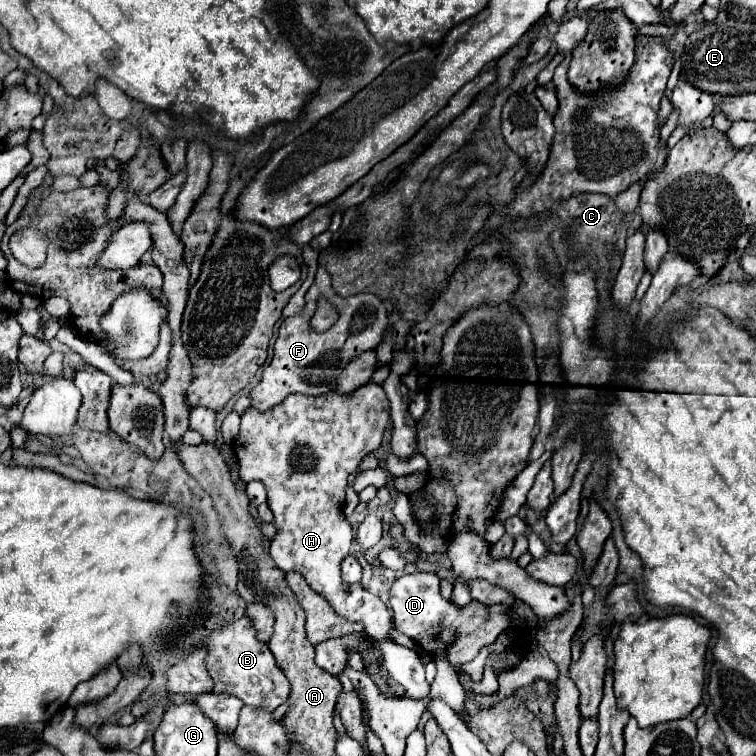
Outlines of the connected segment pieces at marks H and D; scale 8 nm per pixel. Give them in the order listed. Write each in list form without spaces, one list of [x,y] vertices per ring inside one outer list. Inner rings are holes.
[[[373,382],[357,388],[353,394],[321,394],[321,396],[303,396],[289,394],[277,406],[257,412],[247,408],[241,414],[241,432],[235,440],[235,454],[239,460],[239,476],[245,482],[259,480],[267,490],[267,504],[275,514],[277,536],[271,540],[271,558],[283,572],[301,572],[307,584],[321,594],[333,610],[353,622],[363,622],[365,630],[373,640],[387,640],[391,628],[391,612],[379,600],[379,596],[369,594],[361,584],[345,584],[339,576],[341,560],[349,554],[353,544],[353,528],[343,516],[345,504],[345,486],[347,478],[361,464],[363,456],[375,452],[381,446],[385,424],[389,422],[389,400],[385,390]]]
[[[425,572],[403,574],[397,578],[389,590],[389,606],[395,616],[395,626],[429,652],[447,648],[457,636],[461,636],[461,632],[475,632],[485,624],[485,620],[489,620],[485,604],[481,602],[471,602],[465,608],[457,608],[453,602],[443,600],[439,592],[439,576]]]

